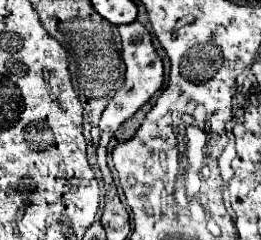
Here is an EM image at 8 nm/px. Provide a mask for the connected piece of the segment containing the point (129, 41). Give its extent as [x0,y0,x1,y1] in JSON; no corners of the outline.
[97,22,164,195]

